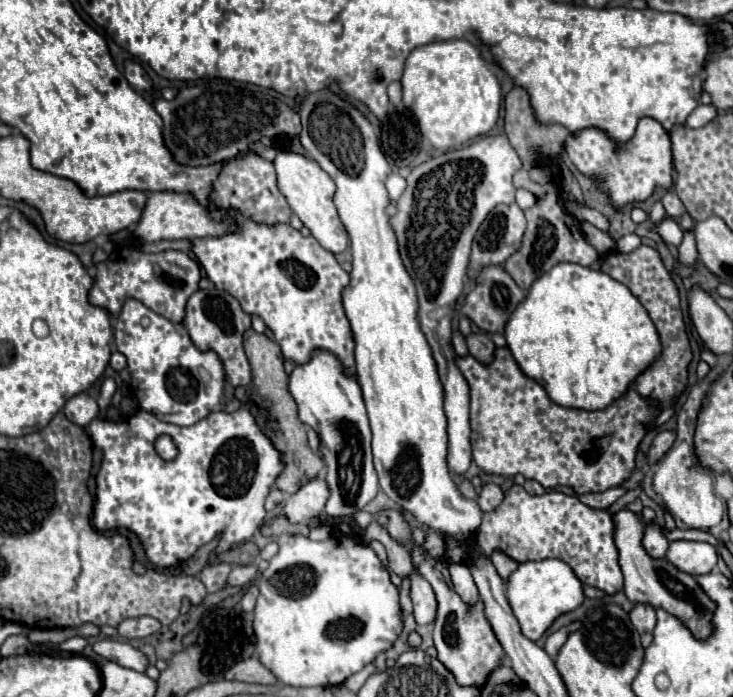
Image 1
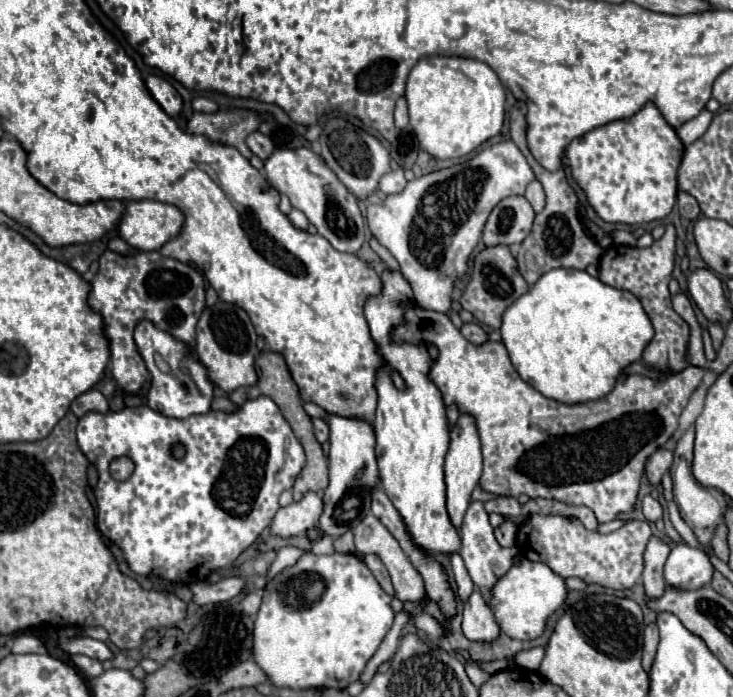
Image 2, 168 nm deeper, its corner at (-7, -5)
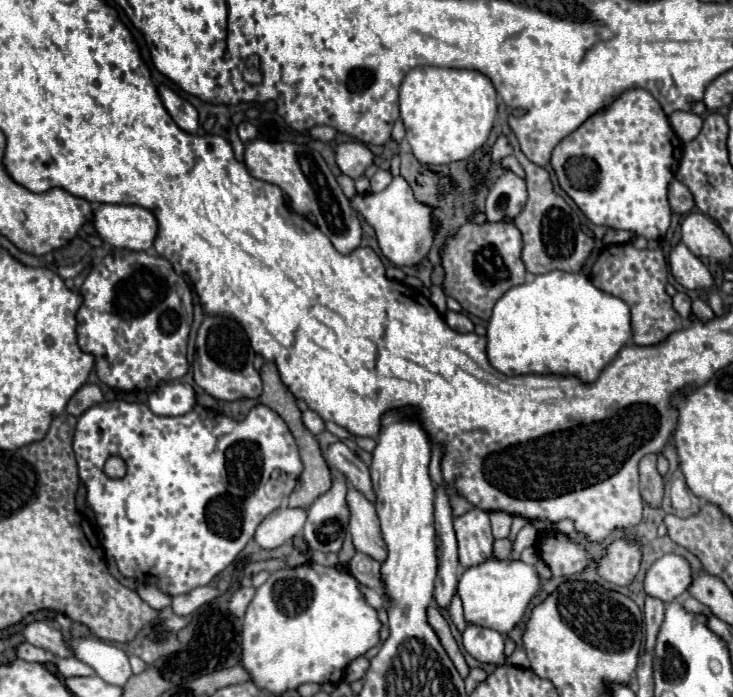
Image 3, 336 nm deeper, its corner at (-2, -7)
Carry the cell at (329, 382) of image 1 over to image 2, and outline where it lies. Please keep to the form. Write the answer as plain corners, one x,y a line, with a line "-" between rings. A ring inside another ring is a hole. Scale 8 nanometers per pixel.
325,414
323,418
329,426
329,486
323,492
325,510
319,518
319,528
323,534
331,538
339,538
343,532
351,530
371,512
371,494
373,488
381,482
373,446
375,434
373,424
363,422
357,416
339,416
339,414

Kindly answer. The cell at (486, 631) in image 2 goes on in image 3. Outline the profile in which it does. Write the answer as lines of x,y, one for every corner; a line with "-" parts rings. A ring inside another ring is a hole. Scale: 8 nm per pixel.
470,624
462,634
466,652
476,658
480,664
504,664
504,636
500,632
492,632
490,628
476,628

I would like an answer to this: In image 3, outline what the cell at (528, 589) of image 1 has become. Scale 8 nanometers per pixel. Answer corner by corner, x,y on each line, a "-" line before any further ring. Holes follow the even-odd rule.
490,558
478,566
470,566
458,580
458,596
464,604
464,618
468,624
492,628
500,634
508,634
524,616
528,602
540,590
540,578
534,566
522,560
496,560

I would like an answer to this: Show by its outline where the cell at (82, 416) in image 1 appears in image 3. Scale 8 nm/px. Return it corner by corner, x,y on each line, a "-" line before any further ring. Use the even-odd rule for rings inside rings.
84,384
84,386
70,398
70,402
68,402
68,406
66,406
66,412
78,418
78,416
84,414
88,408
100,404
102,400
104,400
102,390
100,390
96,384

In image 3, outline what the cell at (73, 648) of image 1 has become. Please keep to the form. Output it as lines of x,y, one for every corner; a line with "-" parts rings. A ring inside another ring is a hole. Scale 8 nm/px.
60,658
56,660
56,668
58,672
68,678
68,676
92,676
92,668
88,668
84,662
76,660
76,658

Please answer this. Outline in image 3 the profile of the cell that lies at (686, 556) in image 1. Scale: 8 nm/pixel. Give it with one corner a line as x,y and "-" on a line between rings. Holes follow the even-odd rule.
666,554
646,570
644,592
646,596
670,604
674,598
688,590
688,584
692,584
690,564
682,556

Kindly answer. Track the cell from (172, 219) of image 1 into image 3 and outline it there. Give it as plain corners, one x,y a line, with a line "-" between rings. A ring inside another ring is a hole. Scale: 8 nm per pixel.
124,204
96,206
92,210
92,222
106,244
134,252
150,250
158,230
158,222
150,210

